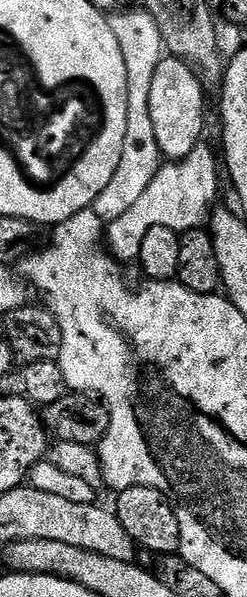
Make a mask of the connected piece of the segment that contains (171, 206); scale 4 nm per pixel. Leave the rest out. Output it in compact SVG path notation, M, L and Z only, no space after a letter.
M201 141L190 154L182 160L165 162L159 167L148 188L139 200L118 219L106 227L106 245L111 253L122 263L137 260L141 253L142 240L152 227L167 227L181 235L199 230L207 222L218 191L220 161L216 152Z

